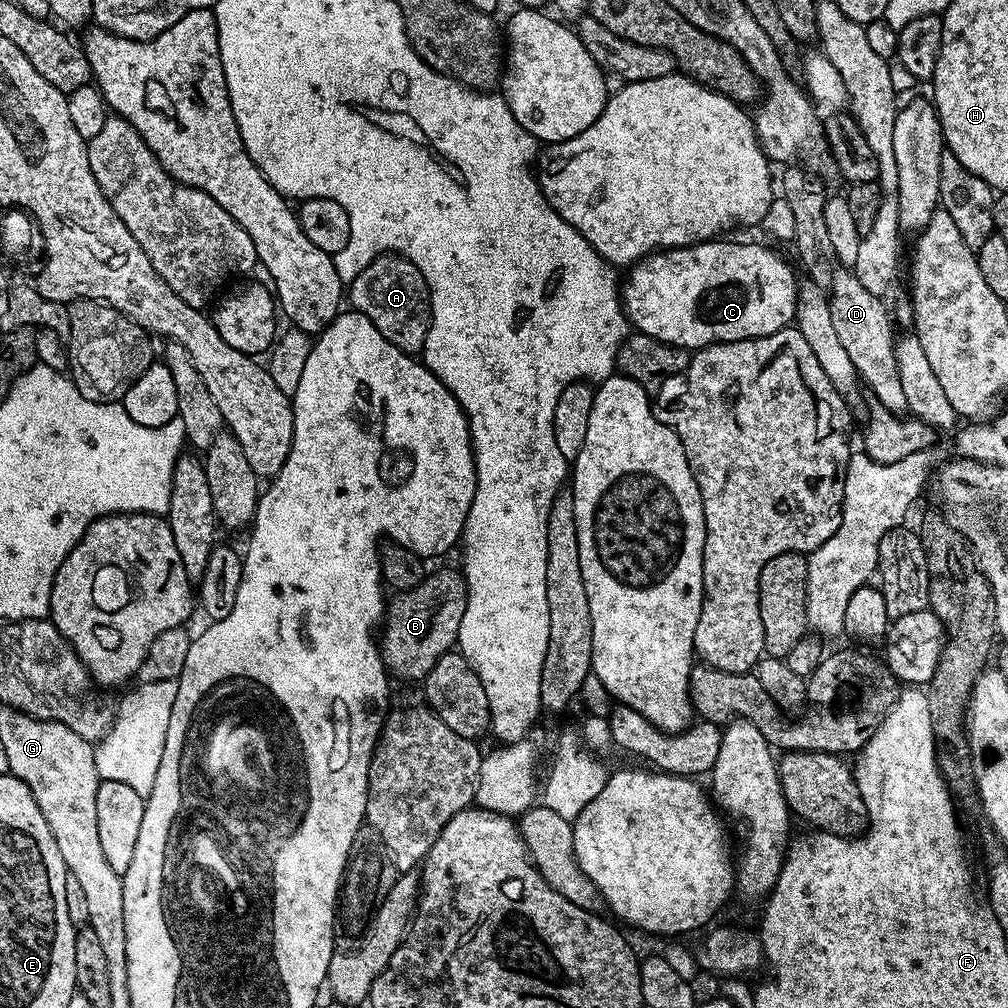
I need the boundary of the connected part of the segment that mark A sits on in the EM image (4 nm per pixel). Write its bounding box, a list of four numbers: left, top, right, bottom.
[350,254,432,354]

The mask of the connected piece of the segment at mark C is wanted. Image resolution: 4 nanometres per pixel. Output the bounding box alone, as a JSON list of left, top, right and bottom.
[622,238,798,350]

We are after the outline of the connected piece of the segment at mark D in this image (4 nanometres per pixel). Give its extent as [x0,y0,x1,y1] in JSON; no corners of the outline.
[830,270,907,414]

